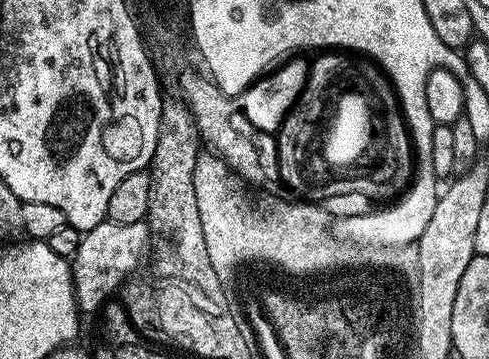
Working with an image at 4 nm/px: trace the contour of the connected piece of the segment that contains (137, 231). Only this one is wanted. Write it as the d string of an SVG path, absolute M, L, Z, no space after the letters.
M108 221L95 225L95 229L84 232L81 243L71 258L73 268L73 291L77 295L77 306L82 312L100 312L106 302L112 300L120 292L123 284L134 274L133 271L141 263L141 258L146 258L151 247L151 236L148 222L142 221L135 225L119 225Z

